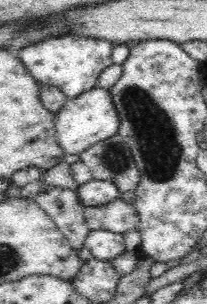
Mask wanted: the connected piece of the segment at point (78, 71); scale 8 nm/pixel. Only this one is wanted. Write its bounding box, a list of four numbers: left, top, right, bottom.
[20,36,115,98]

